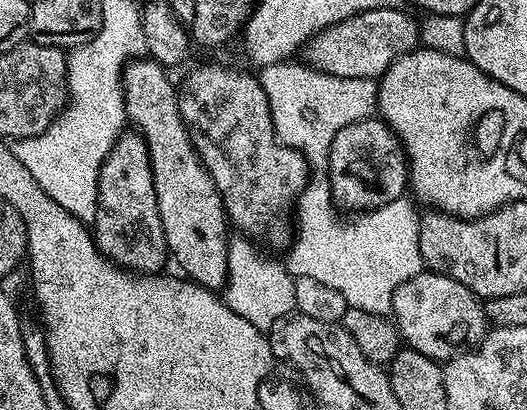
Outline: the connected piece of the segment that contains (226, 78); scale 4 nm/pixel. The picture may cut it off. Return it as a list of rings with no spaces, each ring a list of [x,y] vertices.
[[[216,63],[196,67],[178,83],[176,104],[196,155],[216,183],[229,224],[235,230],[237,227],[241,236],[261,241],[267,235],[283,229],[283,215],[295,208],[302,189],[310,181],[310,168],[302,153],[288,147],[276,136],[266,91],[262,89],[259,78],[251,70],[248,71],[235,71],[232,67],[219,67]]]

